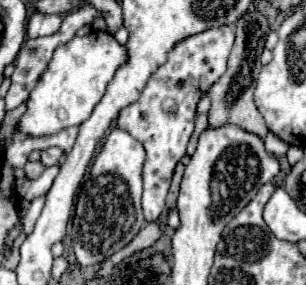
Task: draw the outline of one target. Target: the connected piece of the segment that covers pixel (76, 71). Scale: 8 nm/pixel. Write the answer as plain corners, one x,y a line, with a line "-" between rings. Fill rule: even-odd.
96,31
84,37
76,35
54,51
48,69
26,101
26,113
22,115
22,121
18,121
16,131
26,137
46,137
70,125
82,125
102,99
106,85
120,63
124,63
124,47
110,33

